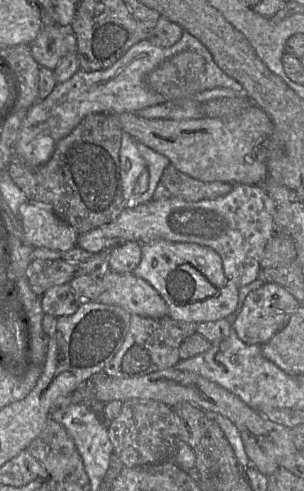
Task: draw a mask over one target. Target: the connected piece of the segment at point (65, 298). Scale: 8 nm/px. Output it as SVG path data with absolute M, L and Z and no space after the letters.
M69 283L49 287L41 295L44 314L50 314L55 318L74 314L79 305L80 300Z

